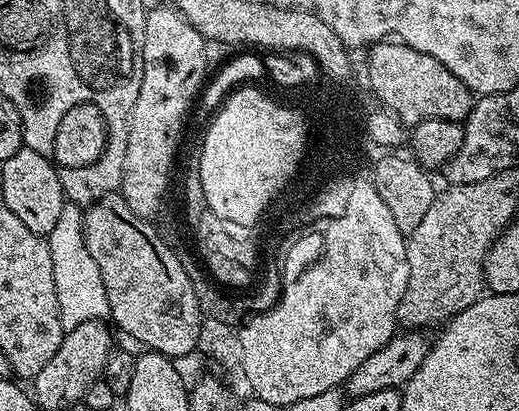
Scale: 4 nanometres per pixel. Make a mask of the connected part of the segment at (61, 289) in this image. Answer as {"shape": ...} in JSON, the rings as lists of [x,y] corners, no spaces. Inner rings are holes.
{"shape":[[[67,201],[60,211],[52,233],[46,237],[52,257],[57,305],[60,309],[61,325],[65,332],[88,320],[105,320],[110,314],[110,302],[104,289],[99,266],[88,252],[82,229],[83,208]]]}

